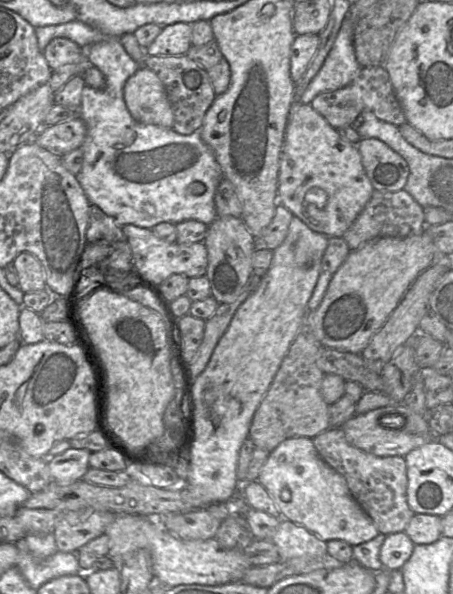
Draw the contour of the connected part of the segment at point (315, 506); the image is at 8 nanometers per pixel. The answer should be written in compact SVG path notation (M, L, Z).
M307 437L286 439L269 454L258 482L281 512L281 519L303 526L325 542L342 540L356 546L375 538L379 531L370 516L351 494L342 475L318 454Z

